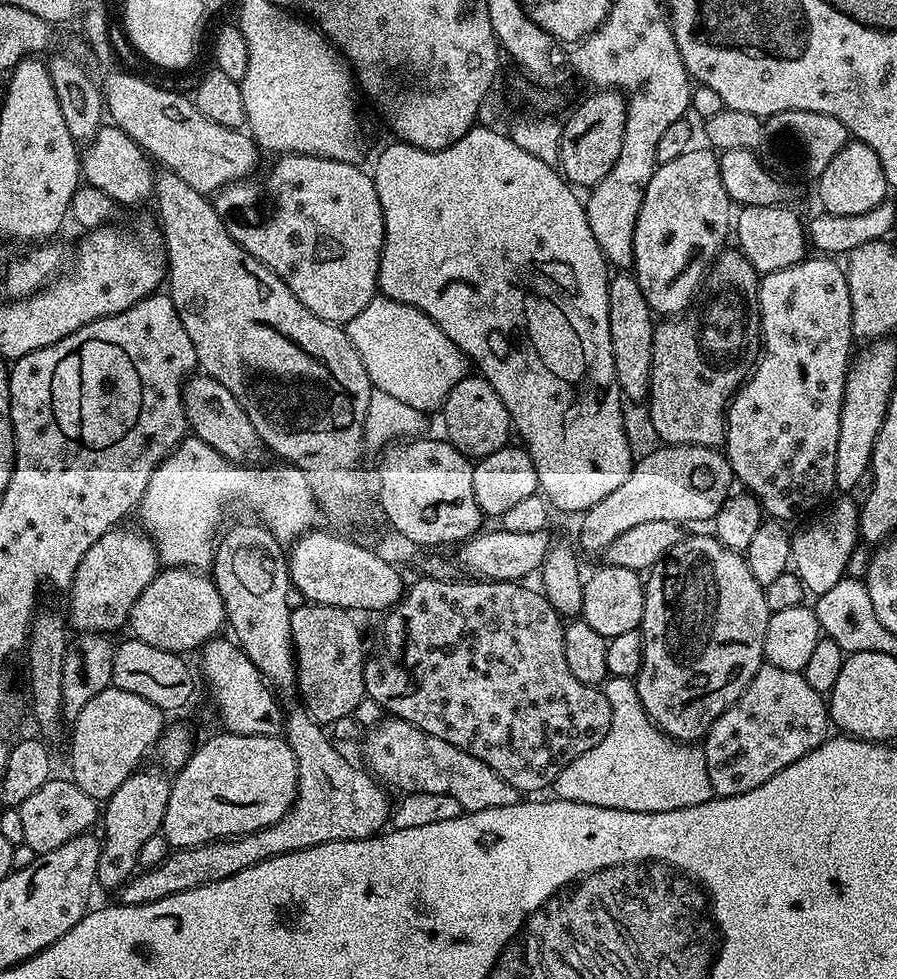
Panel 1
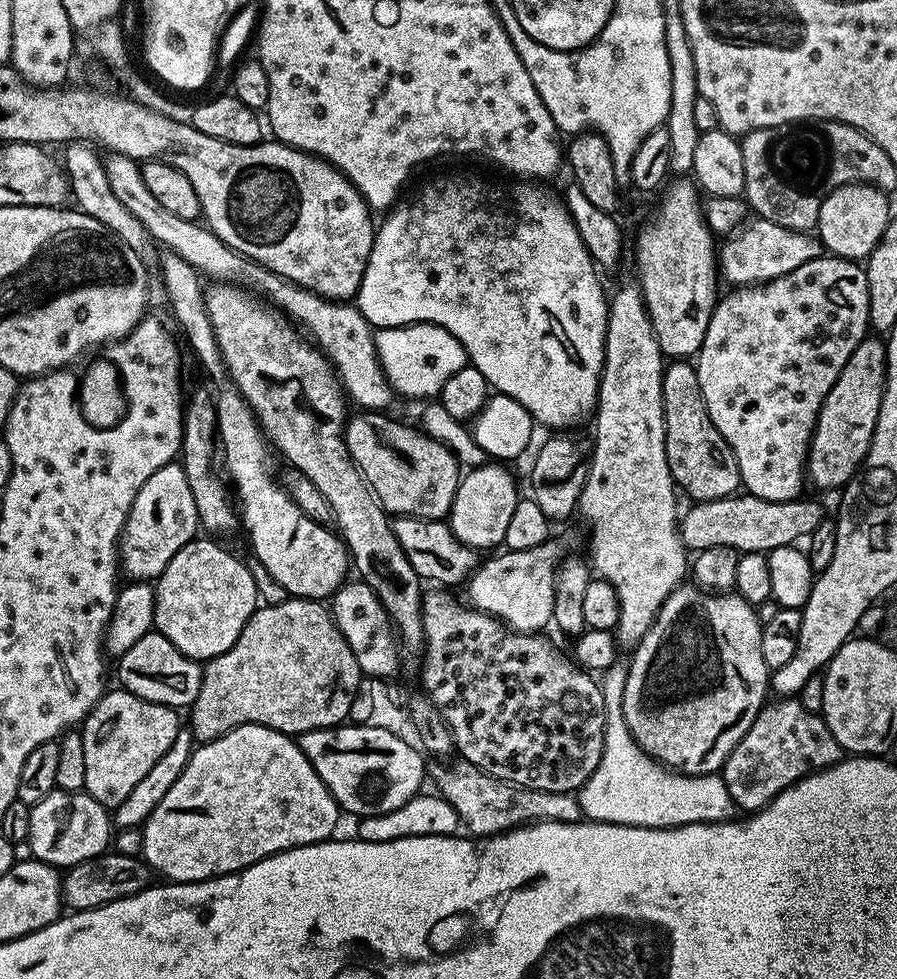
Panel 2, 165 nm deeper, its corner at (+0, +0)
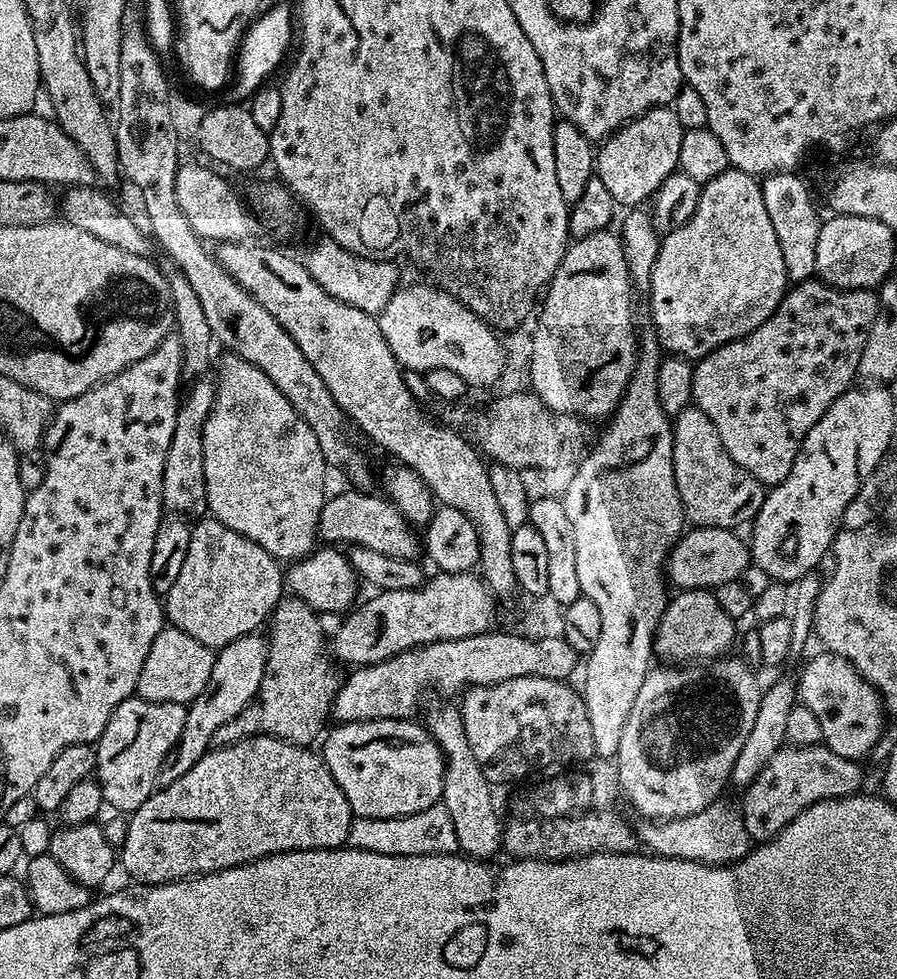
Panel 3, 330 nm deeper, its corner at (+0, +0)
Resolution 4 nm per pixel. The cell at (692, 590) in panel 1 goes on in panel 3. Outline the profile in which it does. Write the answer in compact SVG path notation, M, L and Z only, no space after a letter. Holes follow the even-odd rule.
M717 658L705 663L697 672L679 672L676 666L660 666L664 668L649 667L646 674L646 682L638 689L638 695L634 698L634 706L630 710L630 715L626 718L626 726L622 726L622 742L618 746L614 757L616 764L616 776L620 779L620 788L624 791L624 796L637 808L639 814L646 820L673 820L674 818L686 818L690 814L698 814L698 810L706 810L715 800L721 799L725 794L724 787L729 787L734 762L738 762L738 754L742 746L746 743L746 738L750 738L750 729L754 726L754 718L758 718L758 706L760 705L760 694L762 683L756 677L757 673L748 667L740 658L728 660L729 658Z

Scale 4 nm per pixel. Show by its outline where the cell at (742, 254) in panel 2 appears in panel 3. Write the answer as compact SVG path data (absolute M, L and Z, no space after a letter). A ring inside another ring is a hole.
M730 166L722 174L718 174L718 178L710 178L703 184L696 209L691 218L682 226L671 229L660 241L658 258L654 262L654 270L650 274L650 286L646 290L648 302L652 306L652 324L656 327L655 339L659 340L661 349L665 353L683 356L685 360L693 362L701 360L706 354L718 350L718 346L722 346L726 342L734 342L738 338L750 334L758 326L762 326L762 322L766 322L770 318L770 314L774 314L774 310L782 302L784 293L788 291L789 287L790 281L786 264L782 258L782 247L778 244L774 226L771 225L770 217L766 212L761 181Z

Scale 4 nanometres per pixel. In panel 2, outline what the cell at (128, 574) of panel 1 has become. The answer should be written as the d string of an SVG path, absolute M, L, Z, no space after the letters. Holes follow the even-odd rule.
M173 462L162 466L162 470L157 470L155 474L150 474L150 478L146 478L146 483L142 485L142 490L138 490L138 498L134 498L134 506L130 508L130 514L126 520L124 533L120 535L120 566L123 575L128 575L127 579L132 582L152 582L162 574L162 570L166 570L166 566L170 562L170 558L174 558L174 554L178 554L178 550L182 550L182 546L186 546L190 541L197 539L198 533L201 531L202 525L198 518L198 506L194 506L194 490L190 490L190 481L186 478L186 470L183 463Z

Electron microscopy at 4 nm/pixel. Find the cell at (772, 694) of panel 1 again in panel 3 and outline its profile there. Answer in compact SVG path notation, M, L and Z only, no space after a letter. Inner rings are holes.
M822 742L819 744L789 744L784 747L758 770L758 774L743 789L744 801L738 804L740 816L753 842L772 840L802 810L814 806L823 800L833 800L843 796L854 796L864 784L864 772L861 765L850 758L834 754Z

